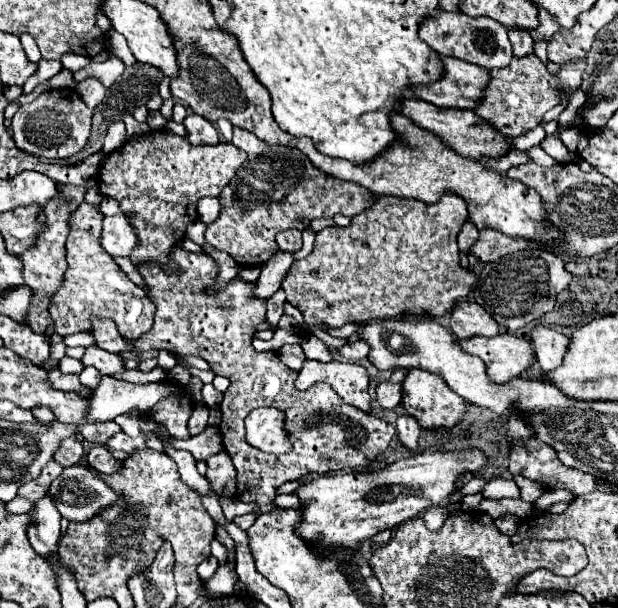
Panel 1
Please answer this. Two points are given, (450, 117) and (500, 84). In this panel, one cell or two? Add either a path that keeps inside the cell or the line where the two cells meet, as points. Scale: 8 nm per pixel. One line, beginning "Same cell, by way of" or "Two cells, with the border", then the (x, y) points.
Two cells, with the border (473, 109), (473, 112), (480, 119), (488, 122), (498, 135), (504, 136), (504, 139), (510, 139)

